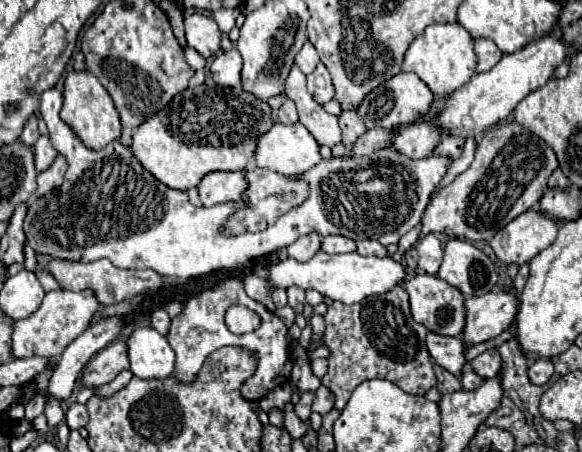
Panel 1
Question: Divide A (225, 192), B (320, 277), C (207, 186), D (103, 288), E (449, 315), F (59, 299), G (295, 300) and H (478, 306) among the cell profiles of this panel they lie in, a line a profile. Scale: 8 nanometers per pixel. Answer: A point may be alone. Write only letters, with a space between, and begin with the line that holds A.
A C
B
D
E
F
G
H

